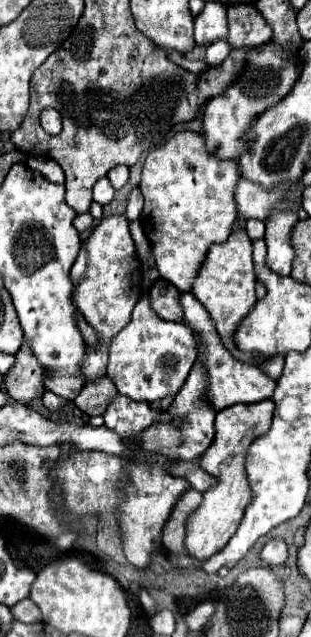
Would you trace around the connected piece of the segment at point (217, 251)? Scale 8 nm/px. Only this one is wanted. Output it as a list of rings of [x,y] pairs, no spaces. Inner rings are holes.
[[[244,229],[232,231],[224,243],[210,245],[210,249],[204,257],[204,263],[192,285],[192,295],[210,311],[224,347],[236,359],[242,359],[248,363],[256,363],[256,357],[236,349],[234,331],[236,331],[238,323],[250,313],[250,309],[256,303],[254,285],[256,285],[256,273],[254,273],[254,261],[252,261],[252,241]]]

